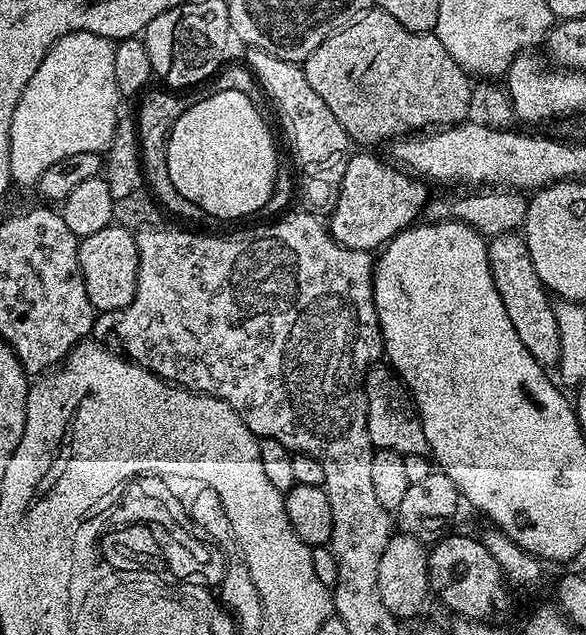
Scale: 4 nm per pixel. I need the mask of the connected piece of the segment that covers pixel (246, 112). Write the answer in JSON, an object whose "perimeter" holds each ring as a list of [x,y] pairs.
{"perimeter":[[[213,90],[211,94],[197,103],[189,102],[186,113],[172,126],[168,138],[170,181],[174,181],[176,192],[193,208],[201,207],[216,219],[244,219],[262,210],[276,187],[276,143],[268,128],[269,120],[262,117],[246,93]]]}

